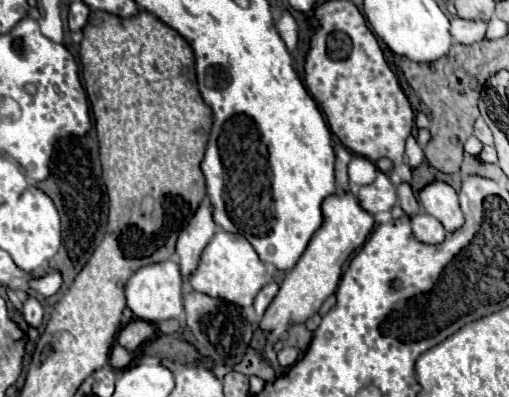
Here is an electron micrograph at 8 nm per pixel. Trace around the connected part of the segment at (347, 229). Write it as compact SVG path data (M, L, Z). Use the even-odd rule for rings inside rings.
M338 190L336 194L328 196L322 202L322 216L324 216L322 226L312 236L298 264L286 274L284 282L280 284L280 292L276 294L276 298L272 300L272 304L268 306L260 322L268 338L276 340L276 350L282 348L282 340L286 338L286 330L290 328L290 324L304 322L306 318L314 316L320 310L322 302L330 294L334 294L342 276L342 264L348 260L348 256L354 250L358 250L366 242L376 222L370 212L364 212L364 208L360 208L360 202L356 200L356 196L344 190Z

